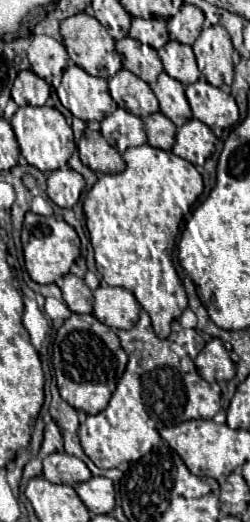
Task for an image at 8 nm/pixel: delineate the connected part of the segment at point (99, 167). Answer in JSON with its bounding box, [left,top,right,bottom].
[79,129,125,173]

